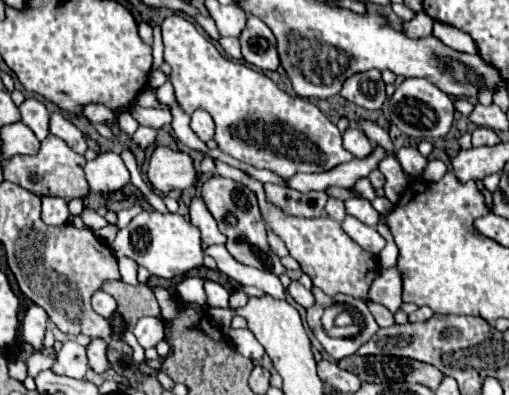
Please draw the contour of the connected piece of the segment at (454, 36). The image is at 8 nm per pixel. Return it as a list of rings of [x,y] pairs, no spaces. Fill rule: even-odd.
[[[435,22],[433,24],[433,32],[435,38],[439,38],[443,44],[447,44],[449,48],[457,50],[457,52],[469,52],[469,54],[477,54],[475,42],[471,40],[471,36],[467,36],[463,30],[443,24],[443,22]]]

